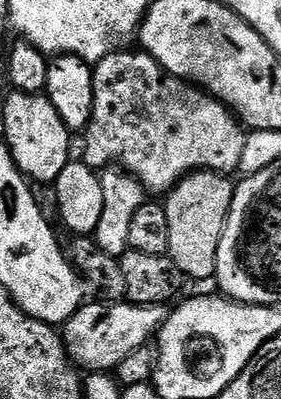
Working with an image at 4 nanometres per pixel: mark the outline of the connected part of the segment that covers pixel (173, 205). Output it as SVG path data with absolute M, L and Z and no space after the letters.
M198 171L184 177L178 185L174 185L164 198L163 204L167 211L167 232L169 236L169 252L167 256L179 267L182 278L193 281L205 281L216 278L217 256L219 243L223 239L223 227L227 223L227 215L231 211L234 182L223 173Z

